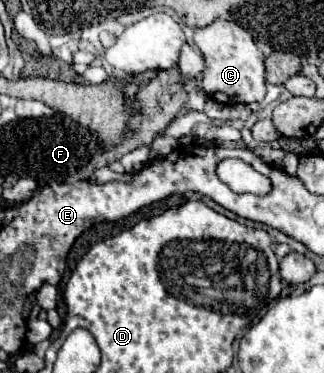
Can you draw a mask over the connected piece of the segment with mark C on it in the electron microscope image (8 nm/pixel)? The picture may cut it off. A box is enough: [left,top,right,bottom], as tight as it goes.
[195,20,265,104]

